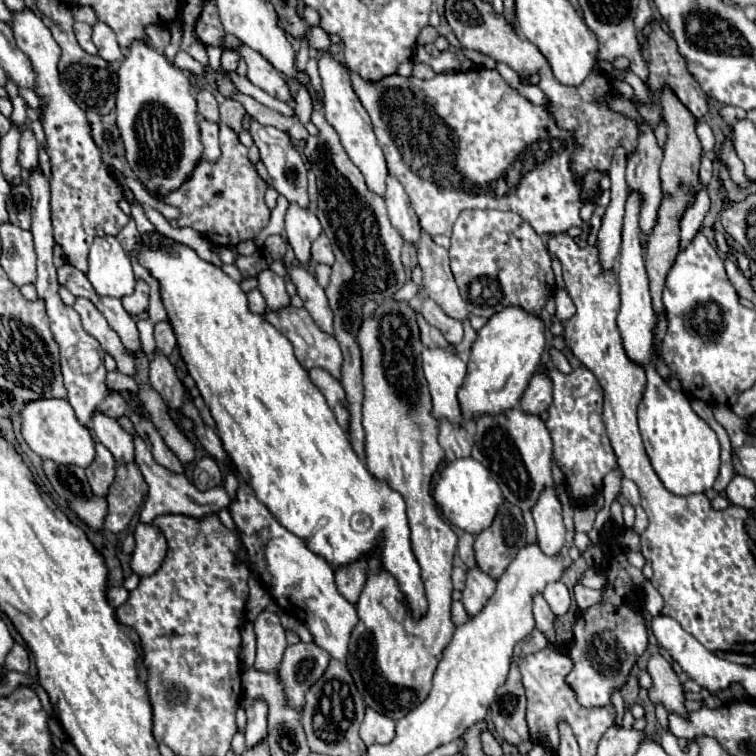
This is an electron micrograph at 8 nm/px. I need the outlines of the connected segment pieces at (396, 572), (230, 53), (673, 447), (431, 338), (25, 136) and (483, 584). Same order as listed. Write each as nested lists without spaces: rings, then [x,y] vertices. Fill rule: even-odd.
[[[138,244],[136,252],[140,264],[160,282],[164,308],[176,314],[172,322],[176,322],[174,334],[180,356],[216,420],[218,436],[240,470],[240,478],[288,532],[306,538],[308,548],[322,556],[332,568],[350,566],[362,556],[372,556],[380,550],[380,566],[396,578],[412,618],[420,620],[428,610],[428,602],[420,566],[410,548],[404,498],[384,480],[378,480],[368,472],[364,460],[354,452],[348,434],[336,422],[326,398],[296,360],[288,338],[272,324],[264,322],[262,316],[252,314],[240,284],[214,264],[198,258],[192,248],[176,244],[164,250],[148,250],[148,246]]]
[[[224,50],[224,54],[222,54],[222,68],[224,70],[236,70],[238,68],[238,60],[240,60],[240,56],[238,56],[236,50]]]
[[[652,360],[646,366],[648,386],[638,406],[638,424],[646,452],[662,484],[678,496],[690,496],[712,488],[720,468],[720,446],[714,430],[692,410],[686,394],[672,390]]]
[[[416,312],[416,320],[418,320],[418,326],[420,326],[420,338],[422,338],[422,344],[424,346],[448,346],[450,350],[454,350],[442,336],[442,332],[434,326],[430,326],[420,312]]]
[[[30,128],[22,130],[18,160],[20,160],[20,166],[26,170],[30,170],[32,166],[38,164],[38,140]]]
[[[478,566],[466,570],[466,588],[462,592],[462,604],[468,616],[476,616],[482,610],[484,602],[488,602],[488,598],[494,594],[494,588],[496,580],[484,574]]]

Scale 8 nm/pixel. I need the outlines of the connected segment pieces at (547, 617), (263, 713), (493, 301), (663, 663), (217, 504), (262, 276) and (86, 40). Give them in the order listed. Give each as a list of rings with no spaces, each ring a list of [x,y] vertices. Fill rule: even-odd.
[[[540,592],[534,594],[532,598],[532,608],[534,608],[534,620],[536,620],[536,628],[544,630],[544,634],[548,634],[548,638],[552,638],[552,644],[556,642],[554,638],[554,614],[550,610],[550,606],[546,604],[546,600],[542,598]]]
[[[258,698],[252,700],[252,706],[246,708],[246,716],[248,716],[248,724],[246,724],[246,746],[252,748],[266,734],[266,726],[268,726],[268,704],[264,700],[258,700]]]
[[[464,210],[454,222],[448,254],[460,294],[470,304],[470,314],[490,318],[508,306],[518,306],[528,314],[540,316],[556,290],[548,248],[532,226],[514,212]],[[476,280],[484,290],[478,298],[470,298],[468,288]]]
[[[652,654],[646,662],[646,670],[652,676],[652,688],[648,690],[650,700],[654,704],[662,704],[670,714],[680,714],[682,718],[688,718],[688,710],[684,706],[684,688],[672,664],[664,656]]]
[[[124,414],[124,416],[116,418],[116,420],[118,420],[118,424],[120,424],[128,434],[132,434],[132,438],[134,438],[134,448],[136,448],[136,464],[138,464],[138,468],[140,468],[140,472],[142,472],[146,484],[148,484],[148,496],[146,496],[144,508],[142,508],[142,512],[140,512],[140,520],[142,520],[142,522],[148,522],[148,524],[150,524],[154,518],[164,516],[164,514],[184,514],[184,516],[202,520],[202,518],[206,518],[206,516],[210,516],[210,514],[218,514],[222,508],[226,508],[226,506],[230,504],[230,496],[226,494],[226,490],[224,490],[222,486],[216,486],[216,488],[212,488],[212,490],[204,490],[204,492],[202,492],[202,490],[198,490],[198,488],[190,482],[190,478],[186,478],[184,474],[180,474],[180,476],[178,476],[178,474],[172,474],[172,472],[168,472],[166,468],[162,468],[160,464],[156,464],[152,454],[150,454],[150,450],[146,448],[144,440],[136,434],[136,430],[134,430],[134,426],[132,426],[128,414]]]
[[[270,268],[258,274],[258,290],[264,294],[270,310],[278,310],[280,306],[290,304],[290,296],[286,294],[286,288],[284,288],[284,278],[272,272]]]
[[[74,22],[74,32],[76,32],[76,38],[82,46],[84,52],[92,54],[92,56],[98,56],[98,50],[96,46],[92,44],[92,28],[88,24],[82,24],[82,22]]]

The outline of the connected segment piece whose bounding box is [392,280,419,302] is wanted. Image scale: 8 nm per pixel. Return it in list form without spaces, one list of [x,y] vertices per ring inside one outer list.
[[[411,280],[407,281],[392,298],[397,301],[408,302],[419,293],[419,288]]]

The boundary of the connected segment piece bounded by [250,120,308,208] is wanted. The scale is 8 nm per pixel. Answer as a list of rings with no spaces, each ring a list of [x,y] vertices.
[[[250,120],[250,136],[254,140],[254,144],[258,146],[260,150],[260,156],[262,156],[262,162],[270,174],[270,184],[272,188],[286,196],[288,202],[296,202],[304,208],[308,208],[308,180],[306,180],[306,166],[298,154],[298,150],[292,146],[290,138],[278,130],[278,128],[272,128],[272,126],[262,126],[258,124],[256,120]]]

